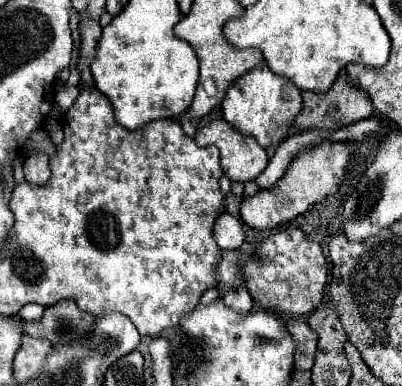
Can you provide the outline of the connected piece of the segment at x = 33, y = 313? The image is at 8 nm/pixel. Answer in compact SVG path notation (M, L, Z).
M25 305L25 307L21 307L21 311L17 311L17 315L21 317L21 319L27 319L27 321L33 321L33 319L39 319L41 315L43 315L43 307L41 305Z

